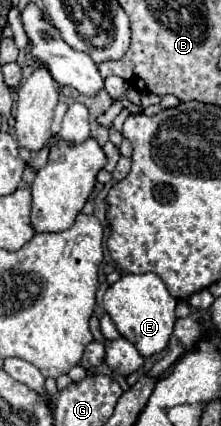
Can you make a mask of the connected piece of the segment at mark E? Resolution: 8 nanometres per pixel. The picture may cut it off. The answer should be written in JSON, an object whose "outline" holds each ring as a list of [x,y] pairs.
{"outline":[[[154,273],[142,275],[122,275],[114,285],[104,293],[104,309],[112,317],[116,329],[124,339],[134,343],[142,357],[160,353],[174,331],[176,321],[176,299],[168,293],[162,279]]]}

